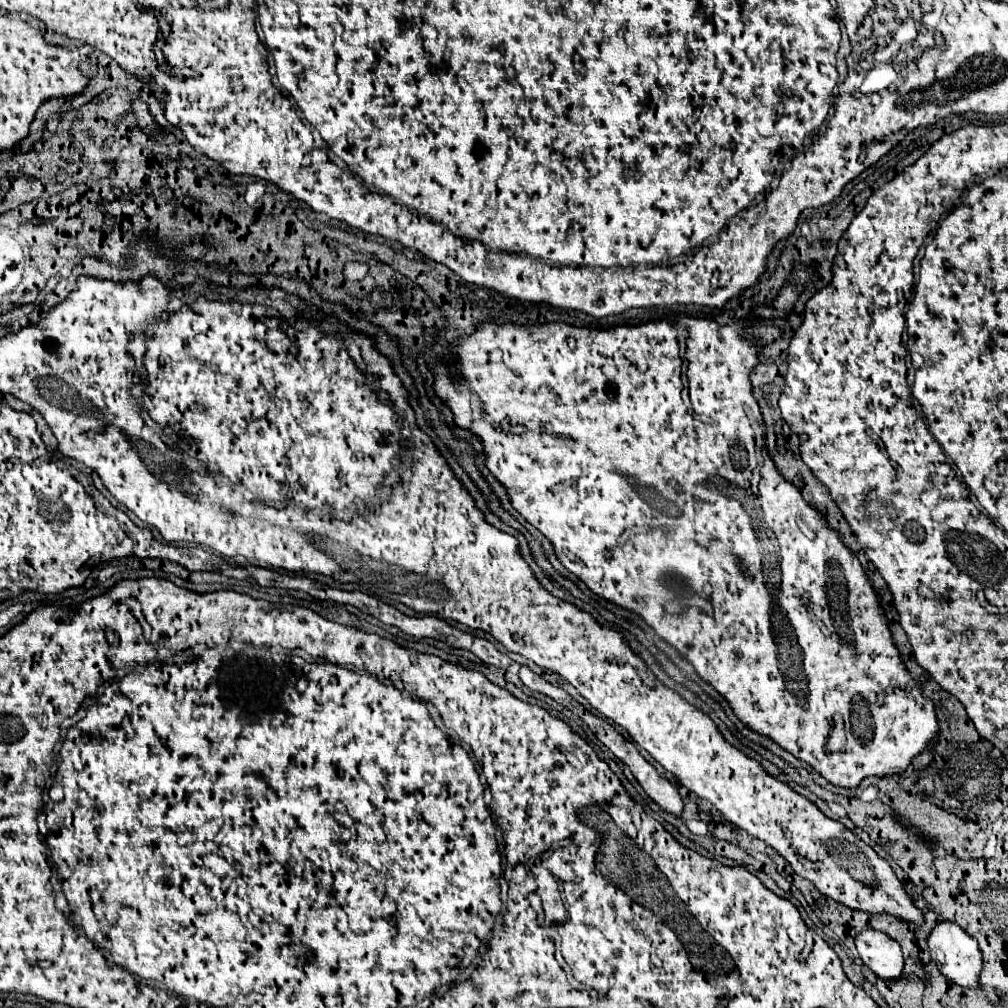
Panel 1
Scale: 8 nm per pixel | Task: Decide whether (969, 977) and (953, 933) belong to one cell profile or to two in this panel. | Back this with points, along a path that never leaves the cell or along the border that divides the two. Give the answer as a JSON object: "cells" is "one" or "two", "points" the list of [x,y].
{"cells":"one","points":[[964,965]]}

